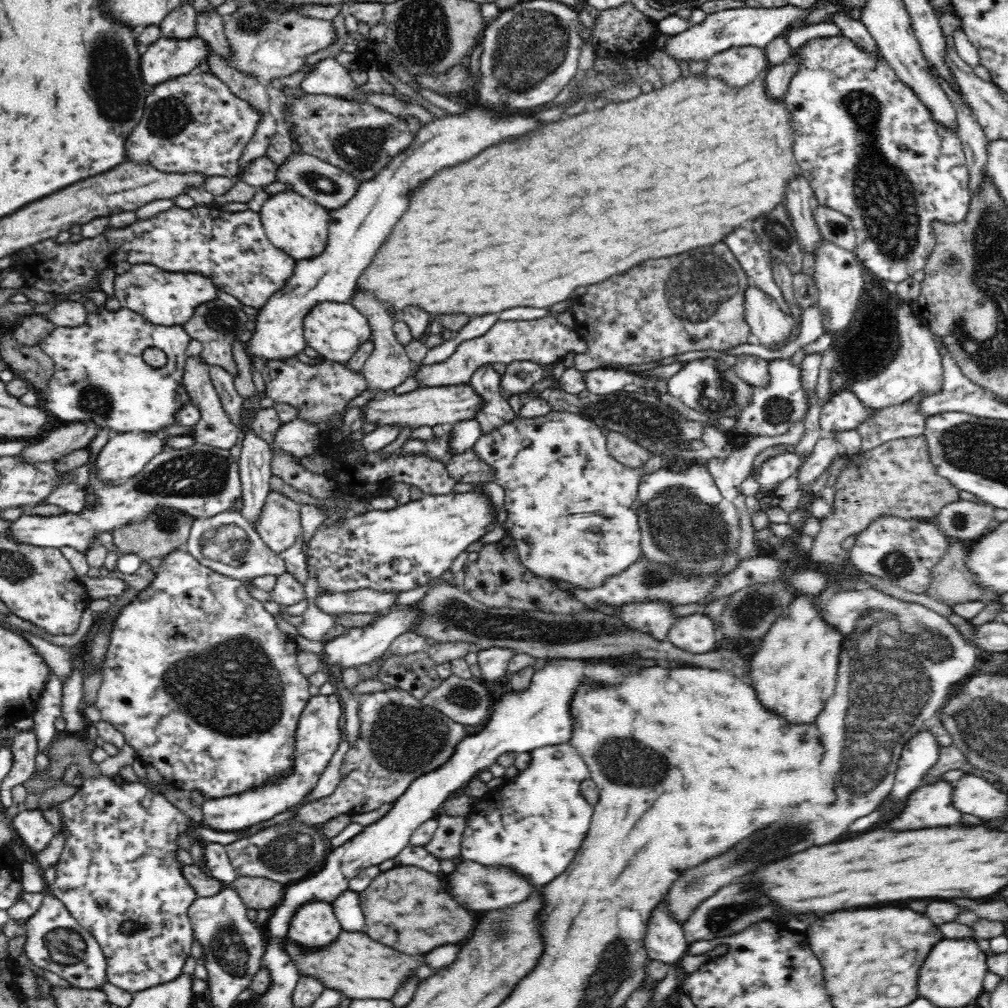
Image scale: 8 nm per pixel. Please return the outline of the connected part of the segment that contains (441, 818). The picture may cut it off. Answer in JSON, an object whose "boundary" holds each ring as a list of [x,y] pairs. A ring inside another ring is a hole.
{"boundary":[[[441,812],[437,817],[437,829],[434,838],[426,846],[438,858],[460,860],[461,838],[466,830],[469,819],[461,815],[448,815]]]}

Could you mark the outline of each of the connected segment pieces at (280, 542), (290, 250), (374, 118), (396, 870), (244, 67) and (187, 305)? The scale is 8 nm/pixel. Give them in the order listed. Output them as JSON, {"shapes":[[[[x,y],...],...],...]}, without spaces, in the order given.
{"shapes":[[[[271,491],[262,505],[262,512],[251,524],[262,541],[276,554],[287,551],[303,532],[300,505]]],[[[292,190],[269,195],[259,211],[259,217],[270,242],[294,260],[317,257],[326,248],[329,237],[329,209],[311,198]]],[[[304,93],[287,99],[282,120],[289,124],[299,150],[336,166],[360,184],[377,178],[393,162],[392,158],[402,154],[416,138],[416,133],[408,129],[406,118],[394,116],[374,104],[328,94]]],[[[393,866],[387,871],[380,872],[369,886],[360,892],[360,906],[366,921],[364,932],[372,940],[412,956],[423,956],[437,946],[463,943],[473,932],[472,914],[447,896],[442,877],[419,867]]],[[[251,3],[240,4],[234,14],[226,17],[225,32],[230,46],[230,56],[224,63],[236,73],[242,73],[256,81],[269,84],[301,71],[308,71],[308,58],[326,49],[336,35],[330,21],[309,16],[301,17],[296,12],[279,14]]],[[[134,264],[123,275],[114,278],[115,297],[122,309],[140,314],[146,320],[162,326],[183,325],[202,303],[216,298],[216,288],[201,274],[168,272],[151,264]]]]}

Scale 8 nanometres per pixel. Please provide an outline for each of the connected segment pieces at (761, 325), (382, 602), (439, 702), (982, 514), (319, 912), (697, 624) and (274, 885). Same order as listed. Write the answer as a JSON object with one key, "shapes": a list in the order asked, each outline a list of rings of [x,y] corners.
{"shapes":[[[[750,284],[746,287],[744,298],[744,317],[750,327],[752,340],[758,342],[758,344],[770,346],[770,344],[782,342],[782,340],[789,337],[794,319],[786,317],[786,315],[782,313],[781,307],[776,302],[776,299],[762,291],[760,287]]],[[[370,589],[354,592],[321,593],[318,607],[333,619],[333,624],[342,618],[362,613],[379,613],[393,607],[396,592],[376,592]]],[[[452,675],[433,686],[420,700],[422,706],[439,710],[463,725],[485,723],[490,712],[490,696],[482,682]]],[[[958,499],[942,507],[940,514],[934,517],[940,531],[946,537],[960,540],[980,540],[986,536],[988,526],[992,524],[996,507],[980,499]]],[[[308,901],[295,910],[287,936],[302,948],[320,949],[338,938],[343,929],[331,902]]],[[[700,613],[681,617],[670,628],[667,640],[679,650],[692,654],[706,654],[718,649],[714,621]]],[[[236,877],[230,884],[234,892],[252,910],[272,910],[282,904],[285,885],[266,878]]]]}

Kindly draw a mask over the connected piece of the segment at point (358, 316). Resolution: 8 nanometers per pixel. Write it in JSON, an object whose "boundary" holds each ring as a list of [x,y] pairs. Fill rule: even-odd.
{"boundary":[[[324,301],[318,303],[303,320],[303,337],[306,339],[307,346],[314,348],[324,359],[332,362],[346,362],[357,350],[373,340],[372,327],[366,316],[362,315],[351,302],[339,303]]]}

